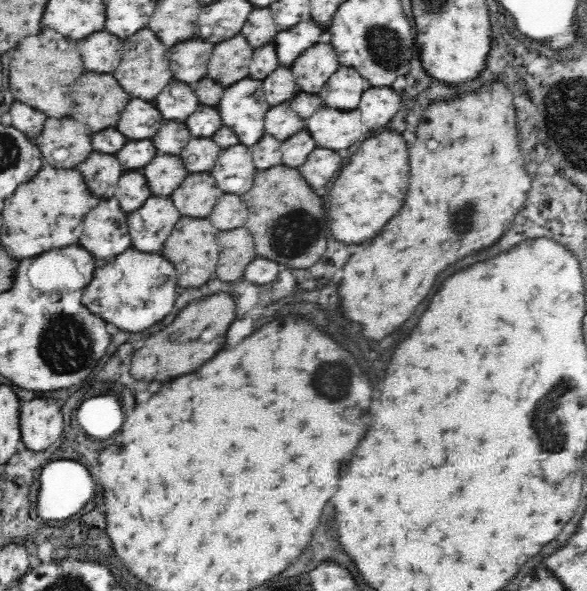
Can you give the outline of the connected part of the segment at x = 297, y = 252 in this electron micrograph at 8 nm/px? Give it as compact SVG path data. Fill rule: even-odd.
M279 165L273 169L261 170L254 177L255 185L243 195L247 203L248 213L245 227L249 230L253 238L254 251L259 259L269 259L281 265L282 268L305 269L315 264L327 249L327 237L329 237L329 227L327 227L327 217L325 211L321 209L321 201L315 201L317 195L311 191L307 181L299 175L297 169L291 169L287 165Z

